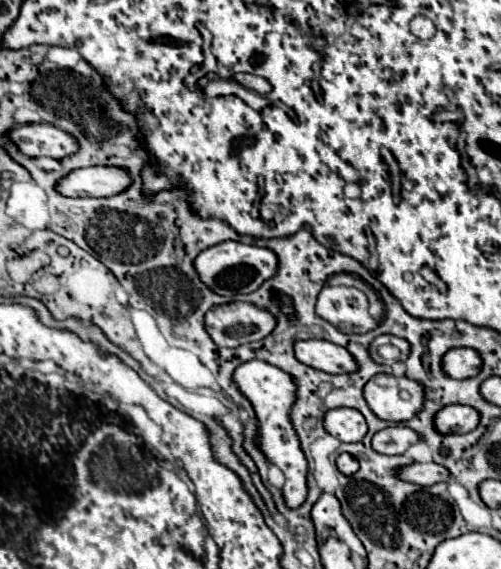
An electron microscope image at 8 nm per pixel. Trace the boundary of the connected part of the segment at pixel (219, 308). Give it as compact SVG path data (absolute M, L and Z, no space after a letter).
M233 301L215 305L205 315L205 329L221 347L239 347L241 343L261 341L277 327L275 315L253 303Z

